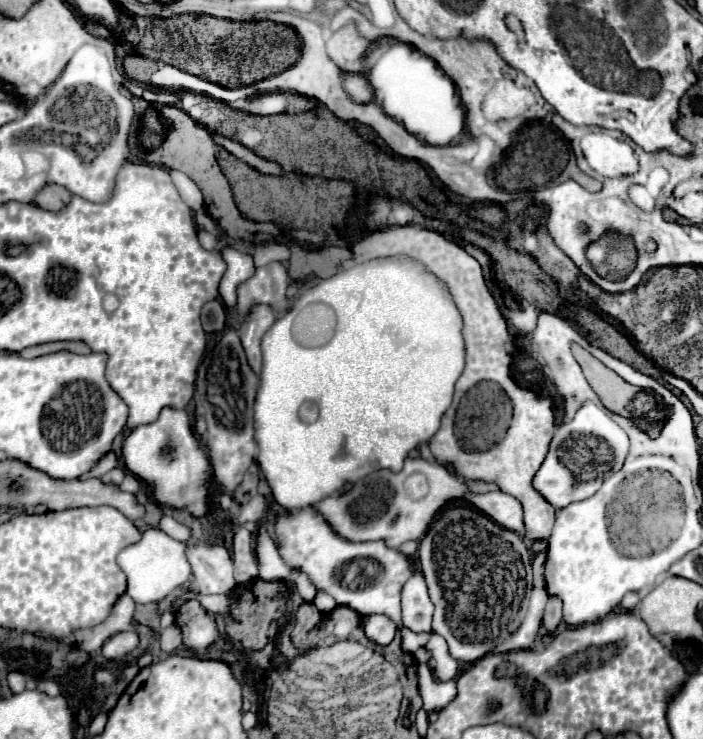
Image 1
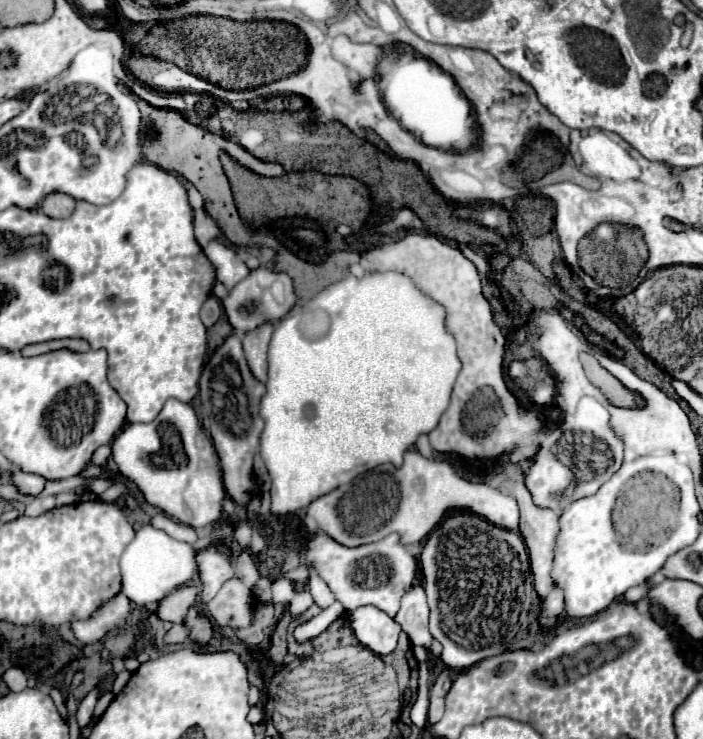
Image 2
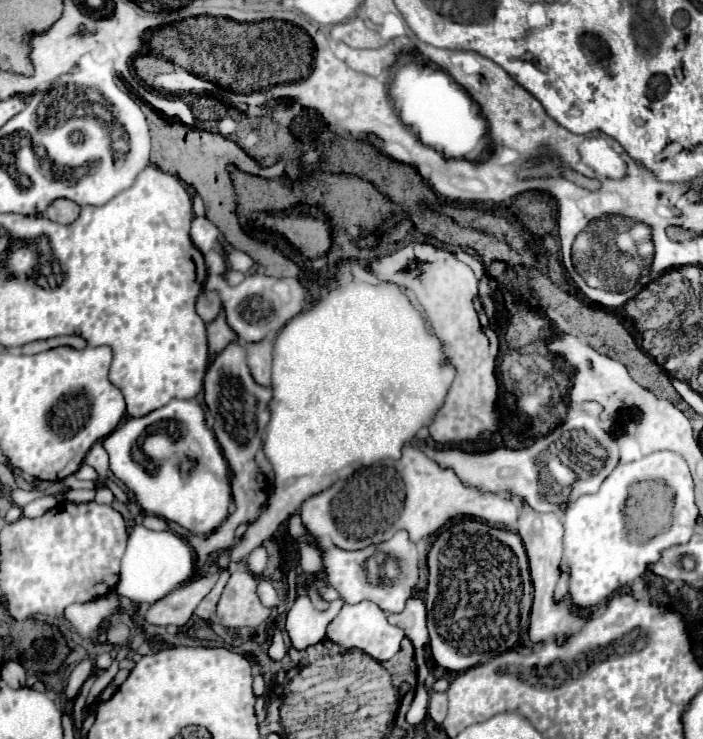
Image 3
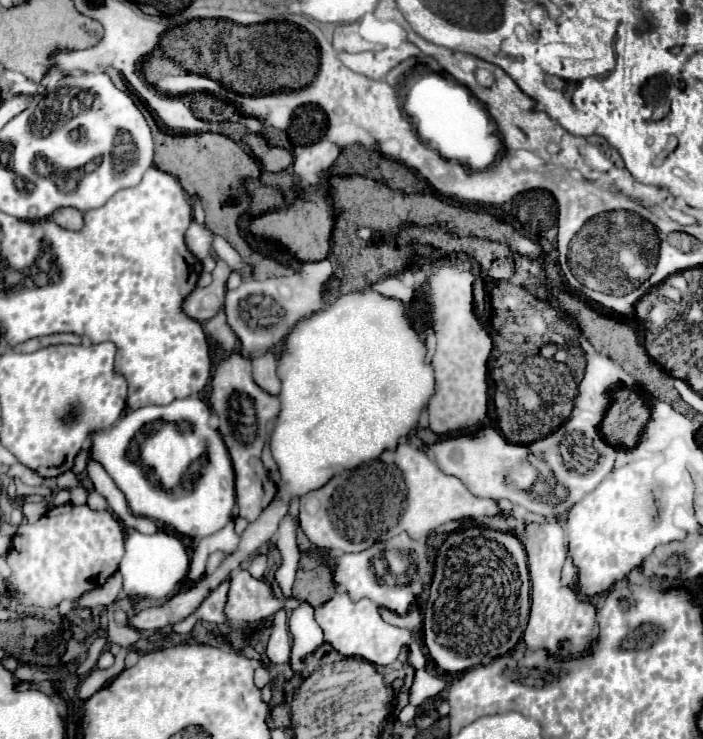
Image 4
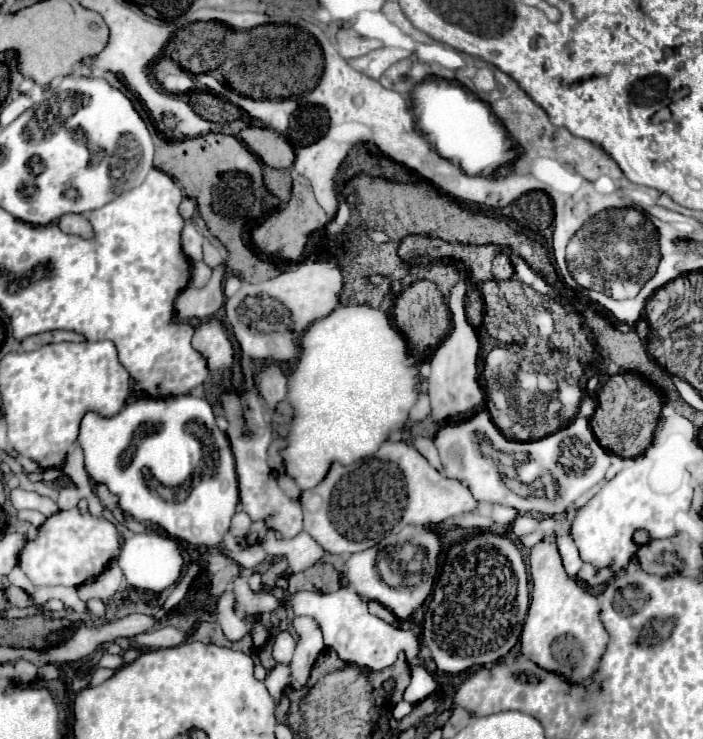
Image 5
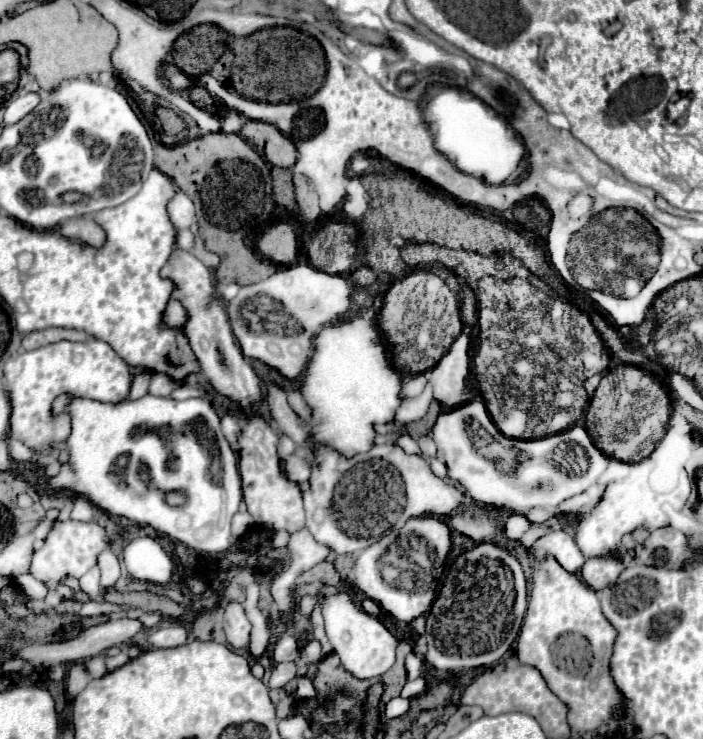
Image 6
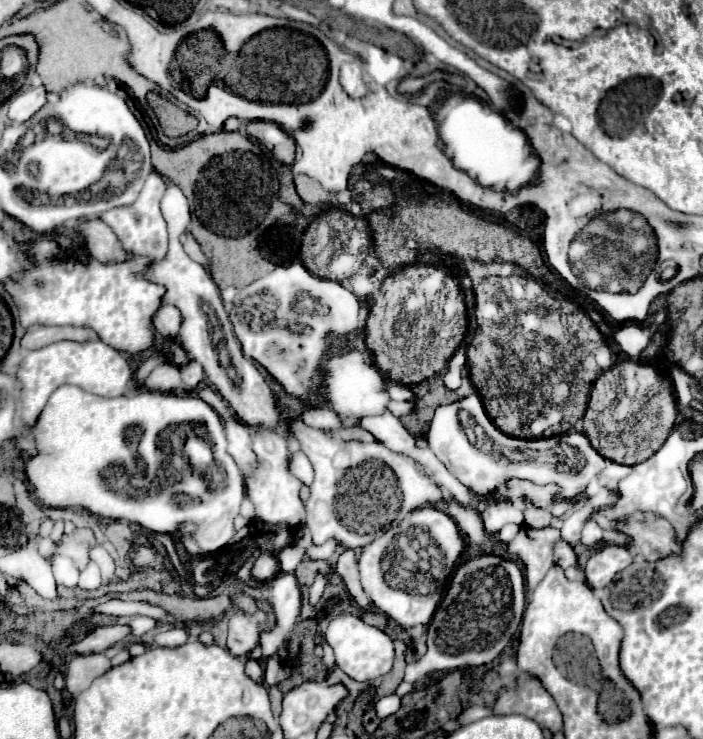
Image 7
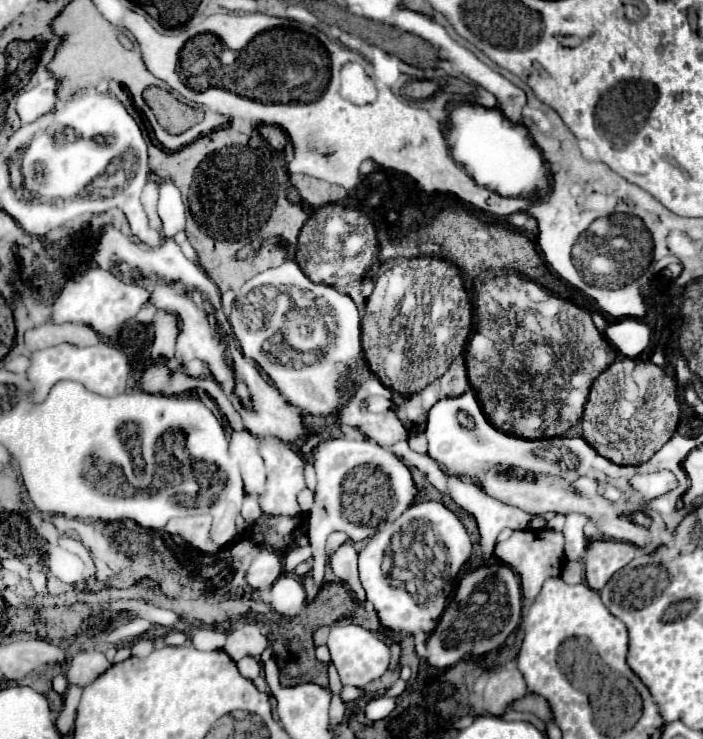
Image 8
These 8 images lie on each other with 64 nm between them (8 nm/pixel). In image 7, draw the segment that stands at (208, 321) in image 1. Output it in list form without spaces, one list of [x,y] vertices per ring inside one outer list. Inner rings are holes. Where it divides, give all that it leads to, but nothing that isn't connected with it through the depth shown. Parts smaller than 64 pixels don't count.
[[[166,304],[158,310],[158,314],[154,316],[154,328],[158,330],[158,334],[162,338],[176,338],[178,330],[182,324],[182,314],[176,306]]]

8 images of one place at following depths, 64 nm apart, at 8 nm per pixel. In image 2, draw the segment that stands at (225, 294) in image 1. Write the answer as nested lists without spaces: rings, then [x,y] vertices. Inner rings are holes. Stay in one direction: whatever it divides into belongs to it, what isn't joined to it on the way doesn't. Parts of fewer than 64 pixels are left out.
[[[210,240],[204,252],[214,262],[218,270],[218,280],[226,286],[226,290],[232,290],[240,280],[244,280],[250,274],[250,268],[244,264],[238,252],[224,246],[218,240]]]

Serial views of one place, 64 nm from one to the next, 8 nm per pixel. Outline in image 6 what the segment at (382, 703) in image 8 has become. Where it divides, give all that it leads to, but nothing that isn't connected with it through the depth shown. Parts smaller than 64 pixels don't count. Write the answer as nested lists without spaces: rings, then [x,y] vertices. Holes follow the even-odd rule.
[[[394,698],[394,700],[390,700],[390,702],[386,704],[384,714],[386,714],[386,718],[398,718],[398,716],[404,716],[408,710],[410,710],[410,702],[408,702],[408,700],[404,700],[404,698]]]

